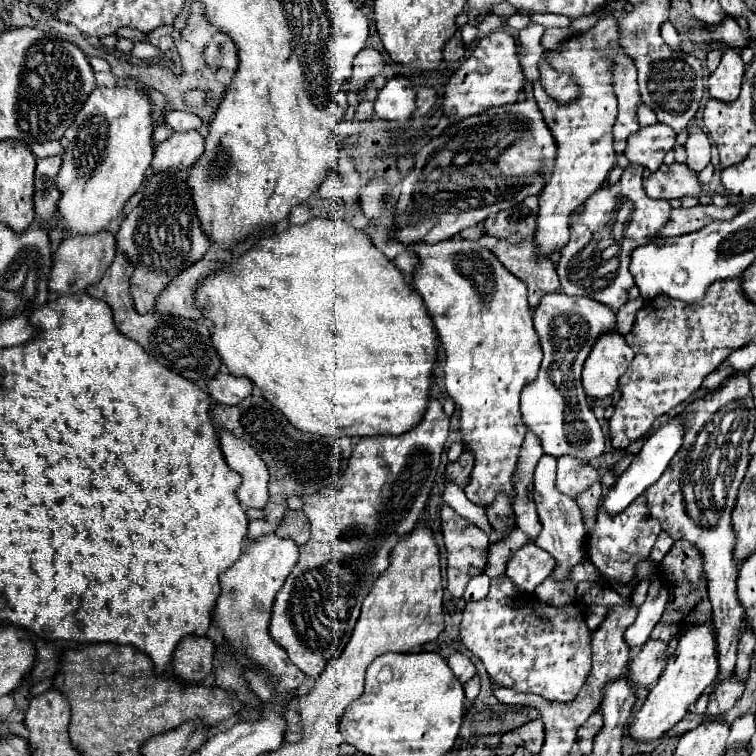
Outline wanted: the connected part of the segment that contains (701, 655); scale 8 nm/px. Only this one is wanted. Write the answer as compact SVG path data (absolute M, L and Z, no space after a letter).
M694 624L686 626L686 632L678 638L678 648L660 674L658 682L652 686L644 706L636 712L630 734L638 740L656 740L664 736L698 700L698 696L716 680L718 676L718 644L714 636L714 626L710 624Z

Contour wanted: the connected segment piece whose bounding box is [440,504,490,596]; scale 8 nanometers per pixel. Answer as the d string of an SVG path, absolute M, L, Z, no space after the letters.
M442 506L442 534L444 534L444 548L448 558L448 590L452 596L462 596L466 584L484 572L486 568L486 552L488 552L488 536L484 532L468 530L472 524L458 516L450 506Z

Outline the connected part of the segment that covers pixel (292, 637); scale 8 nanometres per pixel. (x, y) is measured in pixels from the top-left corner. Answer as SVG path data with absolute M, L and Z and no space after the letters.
M430 396L426 414L420 424L400 436L360 438L352 450L352 458L342 478L326 492L314 492L302 498L302 512L310 520L312 534L310 540L300 546L300 558L276 594L270 620L270 636L288 652L292 664L296 664L306 676L318 676L326 664L346 648L358 620L362 600L368 596L370 586L378 574L388 568L390 550L396 546L398 538L410 532L420 520L432 482L436 478L448 430L450 418L444 414L440 400Z

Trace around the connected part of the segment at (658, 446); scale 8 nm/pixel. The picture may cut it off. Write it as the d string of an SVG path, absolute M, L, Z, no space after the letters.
M670 418L670 420L662 422L662 424L658 426L658 430L652 432L652 434L646 438L642 450L634 456L632 464L616 478L614 486L610 486L610 488L606 490L606 494L600 498L598 506L600 506L604 512L608 512L608 514L624 512L630 502L634 502L648 486L652 486L652 484L664 474L668 462L674 458L674 454L678 452L680 444L682 444L682 424L680 424L676 418Z

